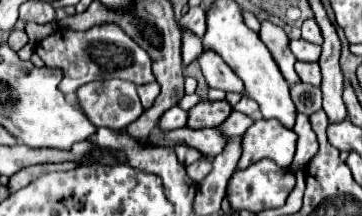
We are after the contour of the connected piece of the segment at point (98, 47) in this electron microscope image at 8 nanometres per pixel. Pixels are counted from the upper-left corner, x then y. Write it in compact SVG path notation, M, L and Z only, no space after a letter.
M101 23L87 31L73 31L73 29L55 31L53 35L37 43L35 53L43 59L47 67L59 67L65 71L59 89L67 97L73 97L81 85L97 79L123 79L135 85L145 85L155 81L151 73L149 55L115 23Z

